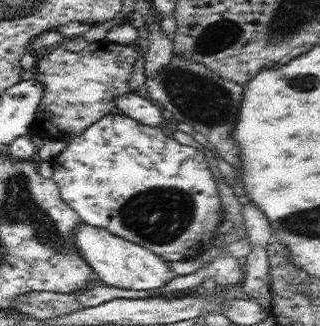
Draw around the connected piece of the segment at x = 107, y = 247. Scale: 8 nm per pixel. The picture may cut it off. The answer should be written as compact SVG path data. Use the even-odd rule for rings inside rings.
M79 222L74 239L79 252L83 254L83 261L89 264L99 283L133 290L153 290L164 287L173 276L171 264L161 259L157 253L89 223Z

